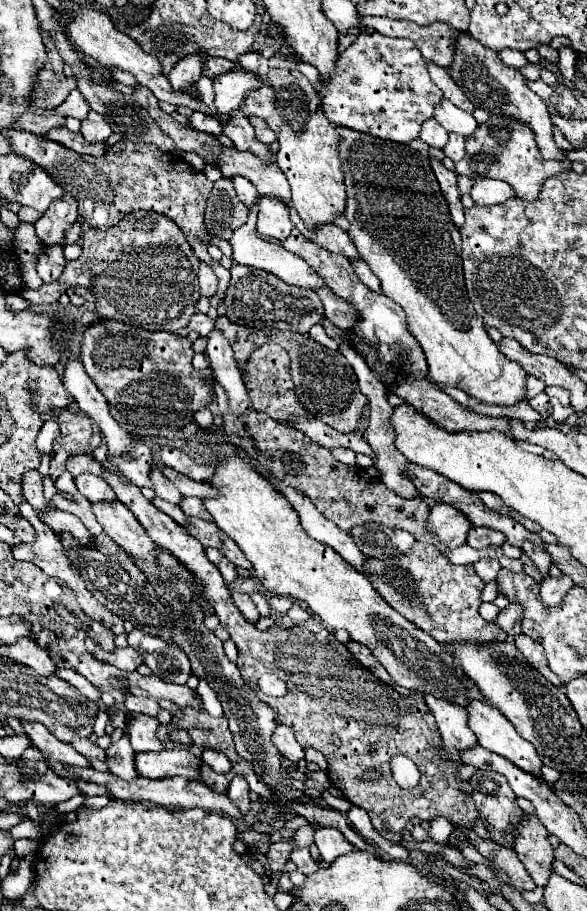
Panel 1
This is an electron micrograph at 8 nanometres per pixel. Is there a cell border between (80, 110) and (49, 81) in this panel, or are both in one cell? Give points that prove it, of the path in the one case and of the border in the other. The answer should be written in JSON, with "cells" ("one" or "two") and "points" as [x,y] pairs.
{"cells":"two","points":[[36,108],[54,109],[60,106],[67,99],[69,93],[72,92],[72,90],[77,88]]}

